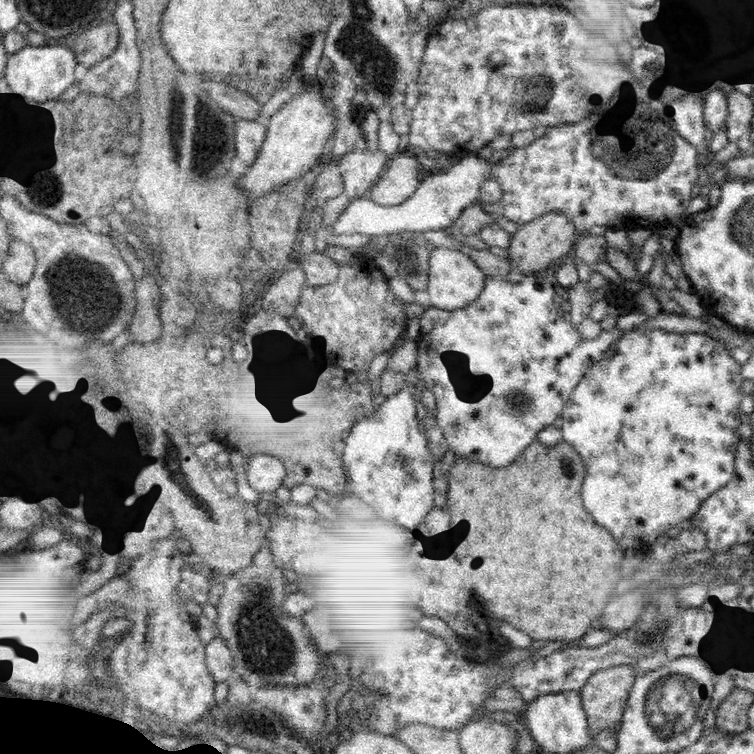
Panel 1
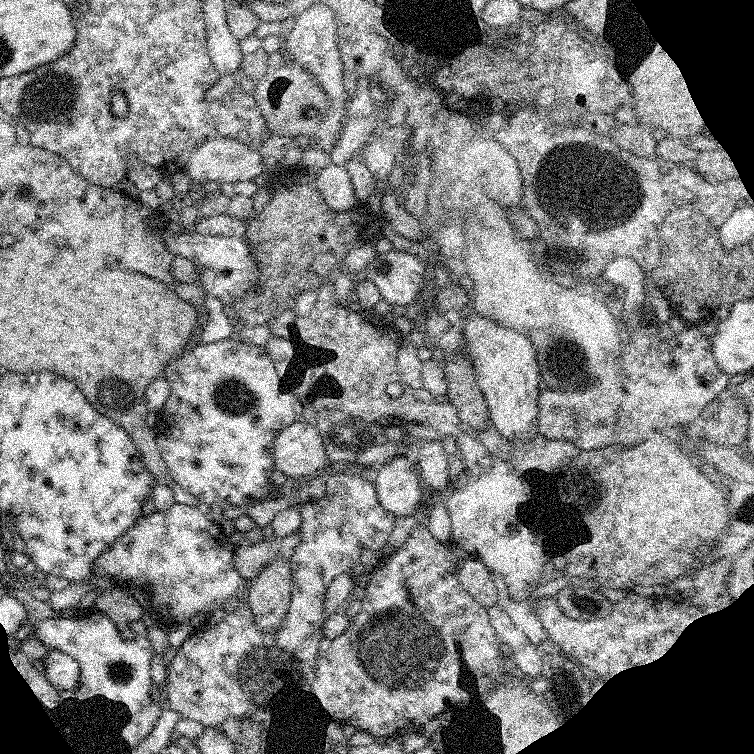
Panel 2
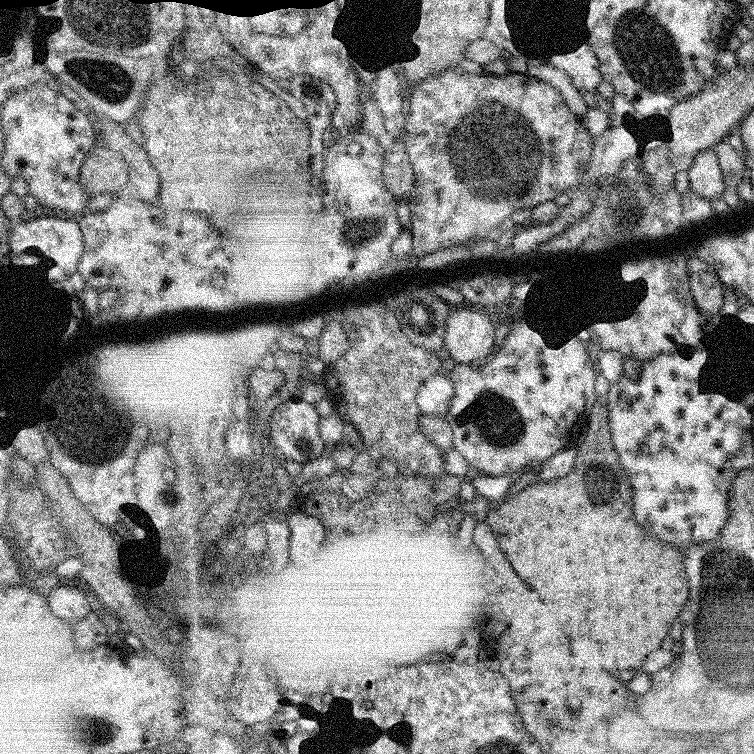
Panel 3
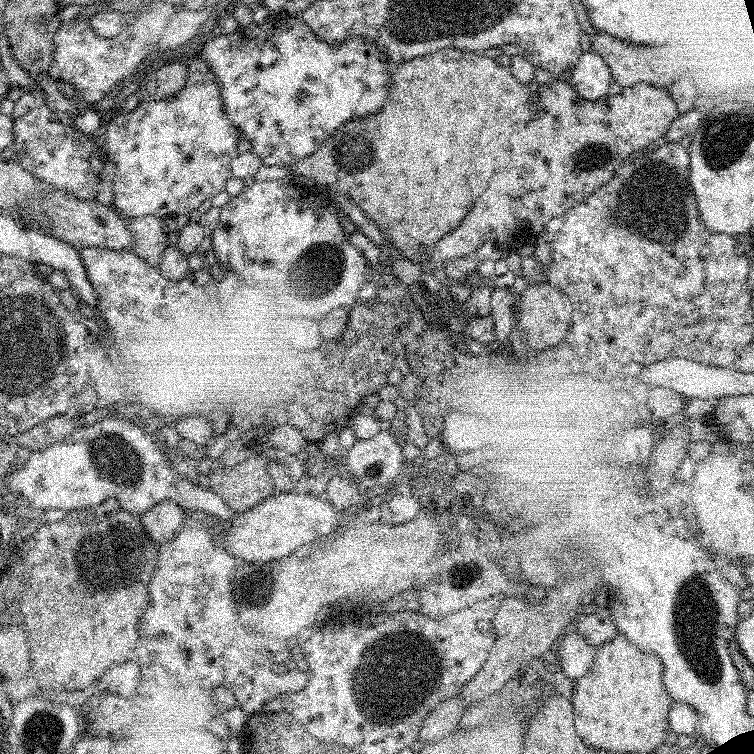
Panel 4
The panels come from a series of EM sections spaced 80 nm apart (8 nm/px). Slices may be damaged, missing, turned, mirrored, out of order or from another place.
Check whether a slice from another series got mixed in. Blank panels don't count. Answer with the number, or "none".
none

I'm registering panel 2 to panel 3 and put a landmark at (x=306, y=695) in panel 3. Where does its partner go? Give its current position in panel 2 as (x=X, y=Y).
(x=263, y=70)

